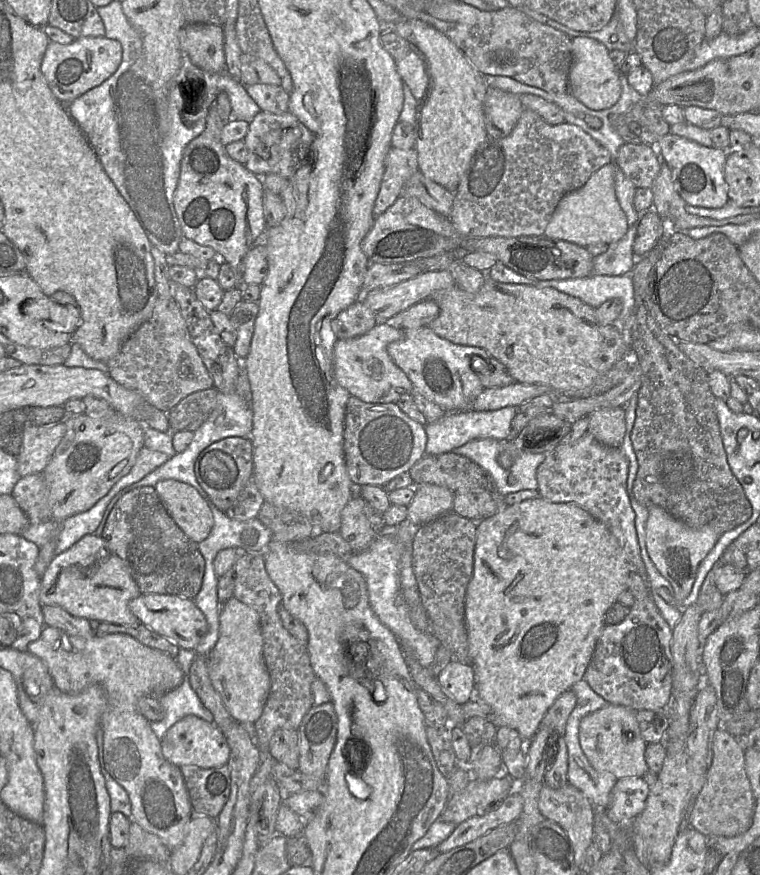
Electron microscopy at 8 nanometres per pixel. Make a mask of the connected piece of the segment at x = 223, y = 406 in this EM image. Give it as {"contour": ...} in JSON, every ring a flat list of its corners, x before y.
{"contour":[[246,371,240,372,236,390,232,393,221,393,218,391,216,405,212,410,208,419,196,430,193,435,193,444,190,445,181,453,192,454,192,459,189,466,189,471,191,475,192,462,195,461,198,455,209,445,228,437,249,437,251,438,251,432,253,429,253,411,252,411,252,394,249,379]]}

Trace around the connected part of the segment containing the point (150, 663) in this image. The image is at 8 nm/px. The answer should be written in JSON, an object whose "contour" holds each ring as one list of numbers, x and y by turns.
{"contour":[[44,625,40,636,37,640,28,644,27,652,30,654,40,658,47,666,48,671,53,679,54,688,58,691,66,694,78,694,85,690,88,686,92,684,99,684,101,685,107,694,107,707,103,712,101,719,100,719,100,726,99,728,103,732,103,760,104,760,104,767,107,772,118,782,128,793,129,800,131,803,131,817,130,819,136,822,139,826,141,826,145,831,156,835,160,840,171,850,179,847,185,837,185,829,186,826,193,815,192,806,190,803,188,791,185,785,184,777,182,775,181,769,172,763,170,763,163,755,161,749,161,742,160,739,155,736,153,730,150,726,150,721,148,721,139,711,138,709,138,700,143,696,159,696,163,693,166,693,172,689,177,688,182,680,183,680,183,672,176,662,176,660,171,657,170,655,153,649,149,648,139,641,137,641,132,636,121,634,121,633,114,633,108,635,98,635,95,634,90,638,80,637,80,636,71,636,66,634,64,631]]}

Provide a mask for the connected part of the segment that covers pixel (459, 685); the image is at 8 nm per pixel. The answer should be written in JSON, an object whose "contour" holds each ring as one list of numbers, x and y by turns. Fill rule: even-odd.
{"contour":[[452,659,436,675,440,686,458,704,475,697,474,669,469,662]]}

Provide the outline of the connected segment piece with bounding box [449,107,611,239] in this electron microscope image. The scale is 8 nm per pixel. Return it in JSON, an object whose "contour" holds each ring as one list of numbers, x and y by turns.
{"contour":[[523,107,517,124,508,136,500,139,488,138,472,157,454,192,449,220,463,239,544,235,561,198,582,187,596,171,610,161,609,151,580,127,569,123,550,125,539,114]]}

